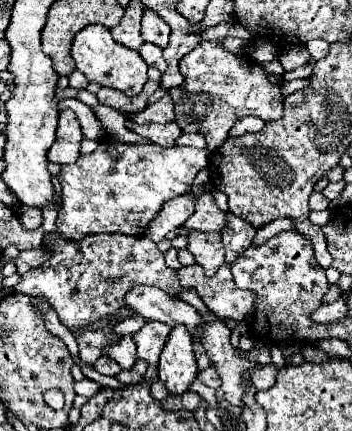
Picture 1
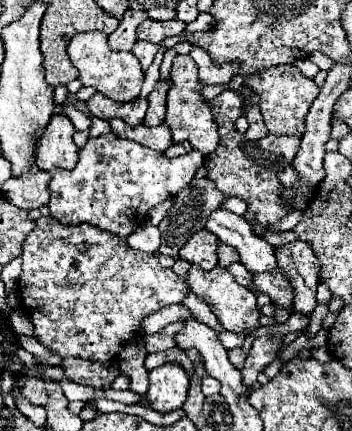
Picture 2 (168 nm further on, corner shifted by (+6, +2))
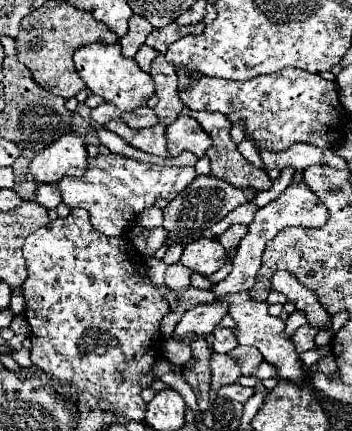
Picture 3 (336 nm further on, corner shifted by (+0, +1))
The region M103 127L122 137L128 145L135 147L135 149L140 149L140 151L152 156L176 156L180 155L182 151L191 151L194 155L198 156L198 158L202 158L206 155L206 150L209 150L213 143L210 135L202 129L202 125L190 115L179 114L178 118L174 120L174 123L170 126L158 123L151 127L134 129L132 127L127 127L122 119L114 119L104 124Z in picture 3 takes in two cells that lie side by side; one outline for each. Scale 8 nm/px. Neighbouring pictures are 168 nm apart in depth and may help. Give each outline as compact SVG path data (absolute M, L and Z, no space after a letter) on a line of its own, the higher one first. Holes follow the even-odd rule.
M179 114L172 125L167 126L166 137L169 156L180 155L182 151L191 151L198 158L206 155L212 146L212 138L202 129L194 117Z
M114 119L104 124L103 127L122 137L128 145L135 147L135 149L140 149L140 151L152 156L169 156L166 137L167 126L165 125L158 123L151 127L134 129L127 127L122 119Z

